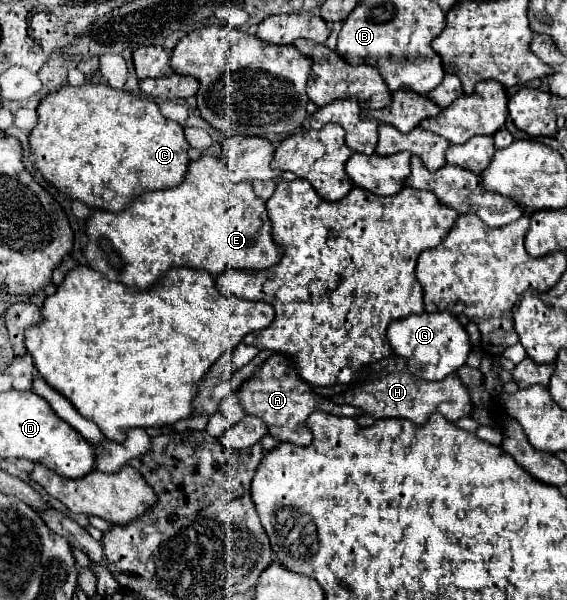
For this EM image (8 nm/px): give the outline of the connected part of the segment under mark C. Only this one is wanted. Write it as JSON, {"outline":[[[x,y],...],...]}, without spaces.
{"outline":[[[86,83],[82,87],[64,85],[52,95],[46,95],[38,105],[38,123],[30,133],[30,145],[36,153],[36,167],[58,191],[82,201],[92,209],[102,211],[122,211],[132,203],[134,197],[156,191],[170,189],[184,181],[188,171],[188,141],[184,137],[184,127],[162,117],[158,105],[150,99],[140,99],[122,89],[112,89],[110,85]]]}

